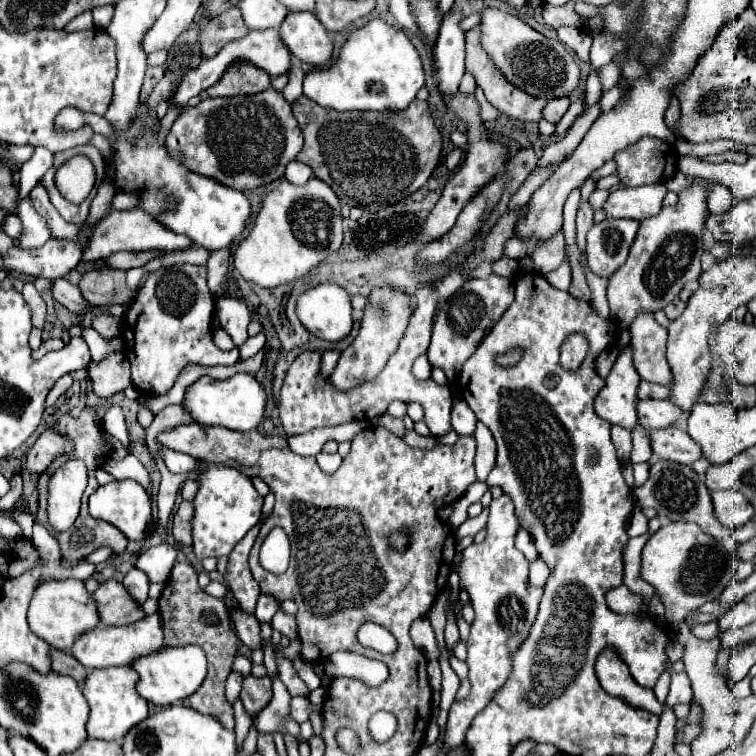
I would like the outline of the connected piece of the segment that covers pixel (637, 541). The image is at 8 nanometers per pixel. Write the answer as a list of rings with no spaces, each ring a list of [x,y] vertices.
[[[643,534],[643,536],[631,538],[627,542],[625,552],[623,552],[623,558],[625,558],[625,578],[623,578],[623,582],[631,592],[641,594],[649,604],[655,588],[651,588],[651,584],[647,584],[641,578],[641,550],[643,550],[647,538],[649,538],[649,534]]]

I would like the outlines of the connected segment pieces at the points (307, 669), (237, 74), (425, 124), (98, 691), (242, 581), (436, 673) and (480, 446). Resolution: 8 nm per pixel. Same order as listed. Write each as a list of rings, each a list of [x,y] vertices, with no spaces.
[[[293,660],[293,666],[295,666],[297,674],[301,676],[301,680],[309,686],[309,690],[317,690],[321,686],[321,678],[315,674],[311,664],[307,664],[303,660]]]
[[[235,64],[231,66],[225,76],[207,90],[209,96],[239,96],[239,94],[259,94],[269,88],[269,74],[259,68],[251,68],[251,64]]]
[[[301,96],[293,104],[293,114],[305,136],[305,144],[297,160],[307,164],[317,178],[327,182],[343,204],[357,206],[367,212],[377,212],[419,190],[429,180],[441,156],[441,134],[435,128],[427,102],[417,98],[403,112],[339,112],[321,108],[319,104]]]
[[[131,666],[121,668],[97,668],[87,674],[87,680],[83,682],[83,694],[91,706],[91,714],[87,720],[87,734],[91,738],[101,740],[121,740],[131,726],[145,720],[149,716],[147,700],[143,700],[137,690],[137,672]]]
[[[261,518],[259,524],[255,524],[255,528],[251,528],[251,532],[247,532],[247,536],[235,546],[235,552],[231,552],[227,570],[223,574],[229,590],[233,592],[235,600],[239,602],[239,608],[245,614],[253,614],[255,612],[255,604],[257,604],[257,598],[261,594],[257,580],[251,576],[251,570],[249,570],[249,564],[247,564],[247,556],[249,556],[249,550],[253,546],[263,522],[265,520]]]
[[[433,660],[428,662],[427,674],[432,691],[439,692],[441,690],[442,673],[440,672],[440,667],[433,665]]]
[[[477,422],[477,430],[473,436],[477,440],[477,456],[475,456],[477,478],[483,482],[495,466],[495,440],[493,440],[489,428],[481,422]]]

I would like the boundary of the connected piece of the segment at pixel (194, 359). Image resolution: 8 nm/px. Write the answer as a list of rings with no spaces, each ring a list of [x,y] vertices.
[[[177,264],[169,268],[159,268],[151,272],[143,286],[139,286],[135,300],[127,306],[125,318],[121,322],[121,338],[123,338],[123,352],[131,362],[131,378],[133,386],[145,394],[165,394],[177,374],[187,364],[201,364],[201,366],[231,366],[239,360],[237,346],[231,350],[219,350],[211,338],[211,320],[213,320],[215,300],[207,288],[207,266],[201,264]]]

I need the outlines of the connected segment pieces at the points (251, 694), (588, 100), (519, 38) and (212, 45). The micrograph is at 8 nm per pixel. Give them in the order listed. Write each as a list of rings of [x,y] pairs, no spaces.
[[[247,676],[243,680],[243,690],[241,690],[241,702],[247,710],[249,716],[257,716],[273,698],[271,692],[271,678],[255,678]]]
[[[591,70],[591,74],[589,74],[589,78],[587,78],[587,90],[585,90],[585,110],[583,110],[583,114],[593,106],[593,104],[597,104],[599,100],[601,100],[601,96],[603,96],[603,90],[601,90],[601,82],[599,82],[599,78],[597,78],[597,70]]]
[[[485,8],[481,10],[481,14],[483,18],[479,24],[483,32],[481,36],[483,48],[511,84],[515,84],[517,88],[535,98],[545,98],[545,100],[571,96],[579,88],[581,68],[571,56],[571,52],[559,40],[551,40],[535,32],[517,16],[499,8]]]
[[[229,8],[219,16],[211,18],[207,24],[201,26],[201,32],[197,38],[199,52],[203,52],[203,60],[213,58],[227,42],[239,40],[247,32],[249,28],[243,24],[239,8]]]

